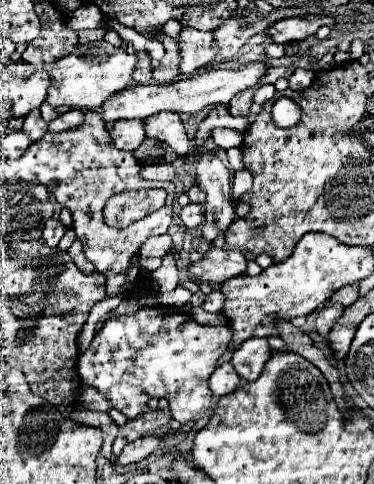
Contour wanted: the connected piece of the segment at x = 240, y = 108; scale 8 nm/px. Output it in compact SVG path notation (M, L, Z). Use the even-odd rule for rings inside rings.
M258 84L253 88L249 88L249 90L245 90L245 92L241 92L241 94L237 94L237 96L229 102L229 112L231 112L231 116L247 116L247 114L249 114L249 108L251 108L251 104L253 104L253 97L257 88Z

